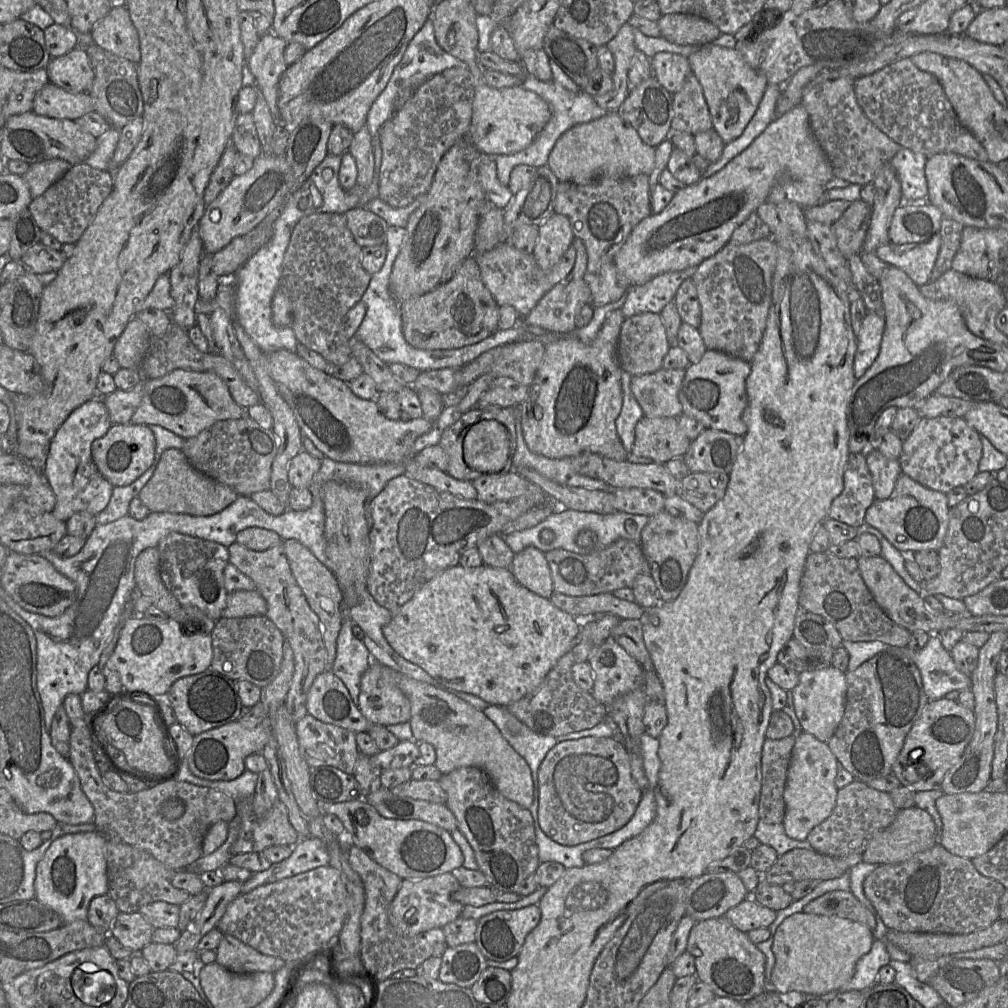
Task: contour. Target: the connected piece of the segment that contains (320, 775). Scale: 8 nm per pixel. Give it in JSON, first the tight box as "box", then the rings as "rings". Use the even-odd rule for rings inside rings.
{"box":[310,766,366,802],"rings":[[[333,766],[311,768],[310,785],[318,802],[366,801],[355,777]]]}

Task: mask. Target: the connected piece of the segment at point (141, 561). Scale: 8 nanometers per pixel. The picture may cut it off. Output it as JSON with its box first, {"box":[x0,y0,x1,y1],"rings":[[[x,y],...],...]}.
{"box":[135,546,181,618],"rings":[[[158,546],[147,548],[138,555],[135,562],[135,580],[140,594],[149,598],[152,605],[169,618],[180,610],[181,604],[161,579]]]}

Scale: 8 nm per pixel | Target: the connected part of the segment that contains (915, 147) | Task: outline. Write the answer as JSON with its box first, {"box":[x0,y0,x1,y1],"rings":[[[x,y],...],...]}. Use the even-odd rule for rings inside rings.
{"box":[854,58,988,161],"rings":[[[911,58],[896,61],[876,73],[856,79],[854,91],[865,115],[892,141],[906,148],[921,153],[926,158],[941,153],[955,153],[978,161],[988,161],[988,155],[977,138],[959,121],[944,89],[938,79],[919,70]]]}

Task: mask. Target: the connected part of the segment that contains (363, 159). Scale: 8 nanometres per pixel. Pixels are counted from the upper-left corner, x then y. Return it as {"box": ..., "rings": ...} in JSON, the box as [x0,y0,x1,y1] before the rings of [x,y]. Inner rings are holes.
{"box":[348,125,375,188],"rings":[[[364,125],[358,132],[354,133],[348,151],[356,161],[358,171],[357,184],[360,187],[368,188],[374,178],[375,159],[371,135],[367,125]]]}

